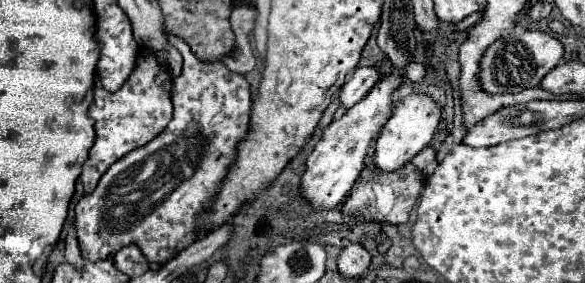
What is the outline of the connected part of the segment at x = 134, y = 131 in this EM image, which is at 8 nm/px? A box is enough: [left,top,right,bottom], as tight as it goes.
[80,51,172,193]

